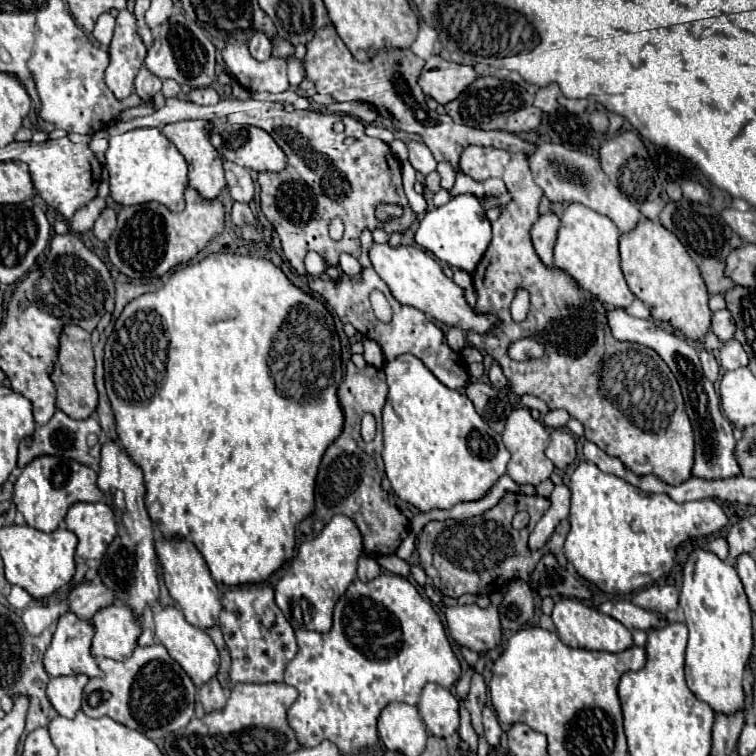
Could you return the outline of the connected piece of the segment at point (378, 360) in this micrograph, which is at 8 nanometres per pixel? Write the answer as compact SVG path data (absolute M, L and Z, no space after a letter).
M363 339L363 347L365 347L365 353L363 353L365 361L367 361L369 365L381 369L383 363L385 363L383 353L381 353L381 347L379 347L375 341L369 341L369 339Z

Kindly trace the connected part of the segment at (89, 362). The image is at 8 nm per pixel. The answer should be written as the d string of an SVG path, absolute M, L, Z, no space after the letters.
M77 325L63 327L59 355L61 355L61 365L57 359L55 371L51 375L51 379L57 387L57 407L61 411L65 411L67 415L71 415L73 419L89 419L91 413L95 413L95 409L97 409L97 389L95 389L95 381L93 381L95 359L93 359L91 333Z

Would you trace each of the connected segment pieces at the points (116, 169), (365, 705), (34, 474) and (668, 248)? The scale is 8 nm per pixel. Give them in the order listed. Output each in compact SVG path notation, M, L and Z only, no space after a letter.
M133 129L123 135L113 135L109 137L109 149L105 151L107 157L107 171L109 171L109 189L111 189L111 199L123 207L129 205L139 205L139 203L149 203L157 201L163 203L169 211L183 211L183 191L187 189L187 163L183 155L175 149L175 145L159 131L159 129Z
M383 573L383 575L379 575L377 579L367 581L367 583L355 579L355 581L349 585L349 589L345 591L345 595L343 595L343 597L337 601L337 605L335 605L333 627L331 627L329 633L297 631L295 635L297 635L297 643L299 643L299 653L297 653L297 657L295 657L293 661L287 663L287 669L285 669L285 683L297 687L299 697L297 697L297 701L289 707L287 719L289 719L289 725L291 725L293 731L297 733L297 739L299 739L299 743L301 743L303 747L315 747L315 745L319 745L321 741L327 739L327 741L335 743L343 755L347 755L351 749L363 751L363 749L367 749L367 747L371 747L371 745L375 745L375 743L379 741L379 735L377 735L377 717L379 717L379 713L381 713L381 709L383 709L385 705L389 705L389 703L393 703L393 701L401 701L401 703L415 705L415 703L419 701L419 695L421 695L421 691L423 691L423 687L425 687L427 683L437 683L437 685L441 685L441 687L451 689L451 687L459 681L459 677L461 677L461 663L459 663L457 655L453 653L453 647L451 647L451 643L449 643L449 639L447 639L445 627L443 627L441 617L437 615L433 603L431 603L429 599L421 597L421 593L419 593L405 577L401 577L401 575L391 575L391 573L387 575L387 573Z
M39 457L31 461L15 481L15 493L13 503L19 513L23 513L29 527L39 531L55 531L59 523L65 519L67 509L77 501L101 501L103 493L97 487L97 473L91 467L85 467L81 463L75 463L71 459L59 459L59 457Z
M641 219L631 233L621 235L619 251L625 281L631 293L651 309L651 317L671 323L687 339L703 341L705 335L711 331L713 311L707 305L709 293L699 267L689 257L683 243L661 223Z

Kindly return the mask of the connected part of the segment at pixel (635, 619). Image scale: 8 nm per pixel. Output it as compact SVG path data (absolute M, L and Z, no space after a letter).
M609 601L599 605L599 611L621 621L627 629L643 629L643 631L659 627L659 619L667 619L663 615L655 615L655 611L643 611L643 607L635 607L635 603L631 601Z

